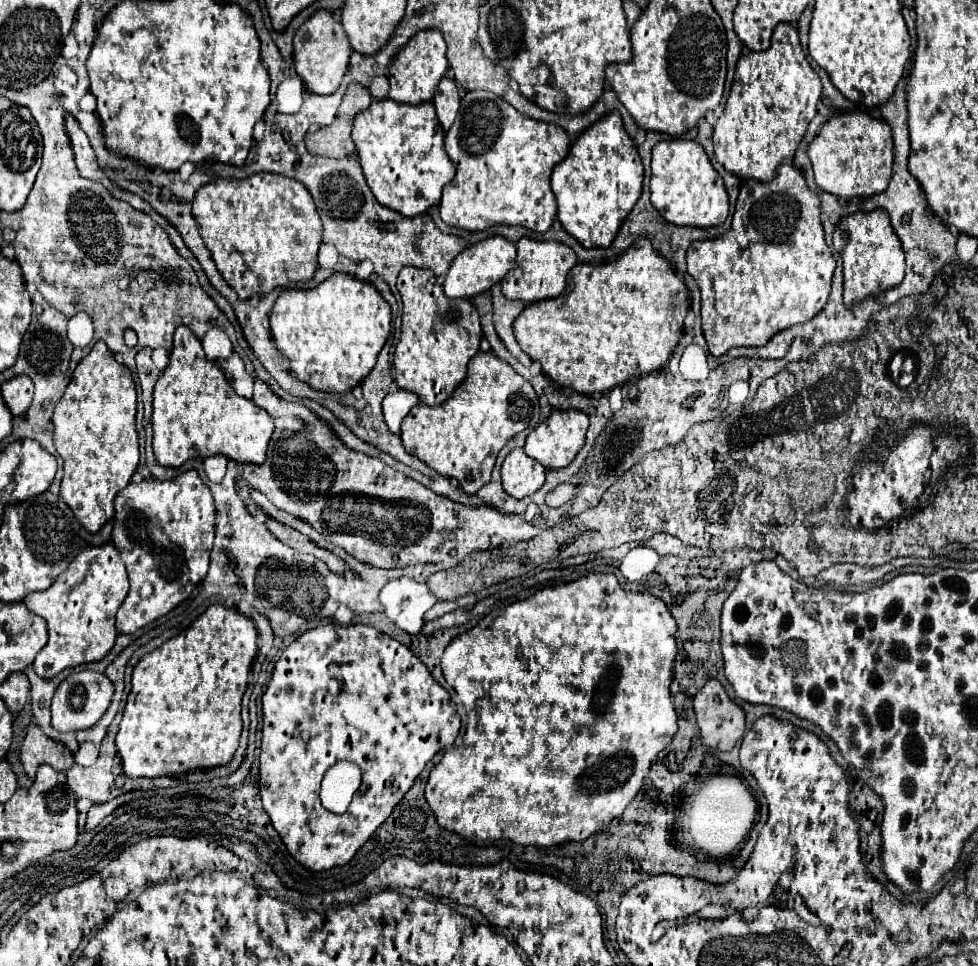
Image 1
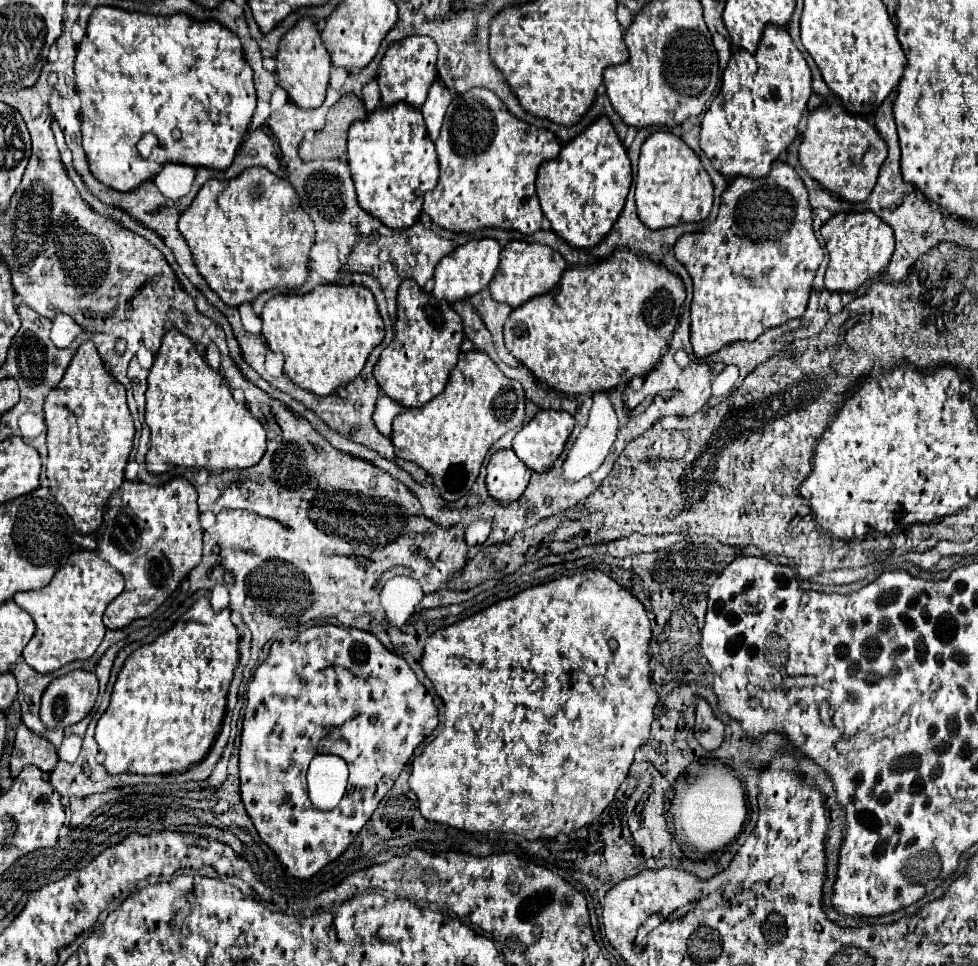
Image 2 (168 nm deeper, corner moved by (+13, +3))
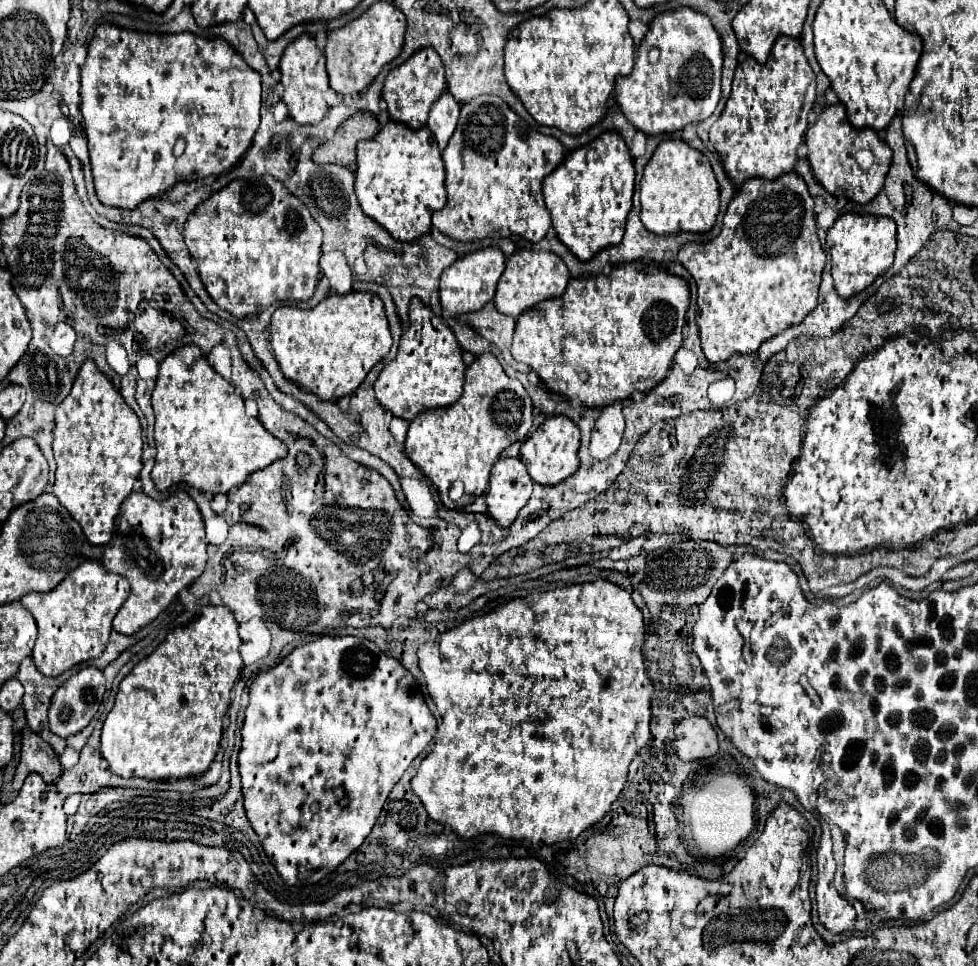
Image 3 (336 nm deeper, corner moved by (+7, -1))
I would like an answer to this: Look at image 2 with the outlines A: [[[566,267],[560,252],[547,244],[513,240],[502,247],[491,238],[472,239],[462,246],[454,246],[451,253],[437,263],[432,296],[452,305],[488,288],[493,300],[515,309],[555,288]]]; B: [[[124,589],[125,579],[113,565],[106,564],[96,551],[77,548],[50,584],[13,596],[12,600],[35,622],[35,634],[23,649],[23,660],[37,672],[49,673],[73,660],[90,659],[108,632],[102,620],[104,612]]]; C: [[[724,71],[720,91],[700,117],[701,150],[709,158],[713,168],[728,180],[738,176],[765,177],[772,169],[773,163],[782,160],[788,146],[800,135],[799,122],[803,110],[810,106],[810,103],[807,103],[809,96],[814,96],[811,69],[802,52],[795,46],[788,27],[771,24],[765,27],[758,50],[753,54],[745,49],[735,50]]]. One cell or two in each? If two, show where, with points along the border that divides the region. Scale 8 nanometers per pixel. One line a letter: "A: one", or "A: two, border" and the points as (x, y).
A: two, border (502, 247), (497, 268), (488, 283), (488, 287)
B: one
C: one

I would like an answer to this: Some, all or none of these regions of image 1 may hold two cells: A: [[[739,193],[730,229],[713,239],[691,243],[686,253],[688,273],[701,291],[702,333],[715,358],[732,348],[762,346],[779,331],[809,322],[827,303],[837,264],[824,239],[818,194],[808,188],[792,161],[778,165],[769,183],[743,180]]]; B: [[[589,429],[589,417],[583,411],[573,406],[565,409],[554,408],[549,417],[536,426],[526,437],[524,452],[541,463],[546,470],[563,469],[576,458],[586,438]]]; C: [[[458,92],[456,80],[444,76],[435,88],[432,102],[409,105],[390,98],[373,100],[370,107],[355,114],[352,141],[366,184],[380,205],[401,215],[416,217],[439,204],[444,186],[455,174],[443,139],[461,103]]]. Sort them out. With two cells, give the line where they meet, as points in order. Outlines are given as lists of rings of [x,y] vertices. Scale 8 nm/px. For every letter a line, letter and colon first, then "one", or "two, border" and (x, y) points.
A: one
B: one
C: two, border (431, 102), (438, 122), (445, 131)

